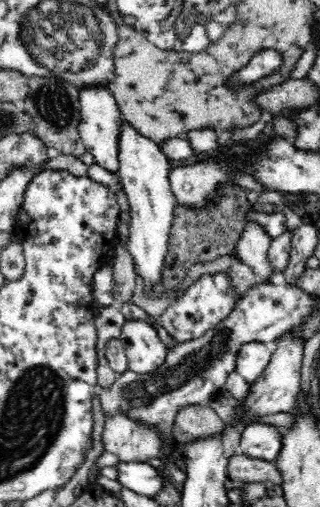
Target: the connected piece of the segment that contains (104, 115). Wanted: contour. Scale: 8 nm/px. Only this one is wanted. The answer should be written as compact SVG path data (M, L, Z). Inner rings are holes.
M87 86L79 89L79 103L81 103L81 116L79 116L79 136L85 146L86 152L95 158L95 163L101 168L117 174L119 171L119 140L120 124L123 118L116 103L111 87Z

